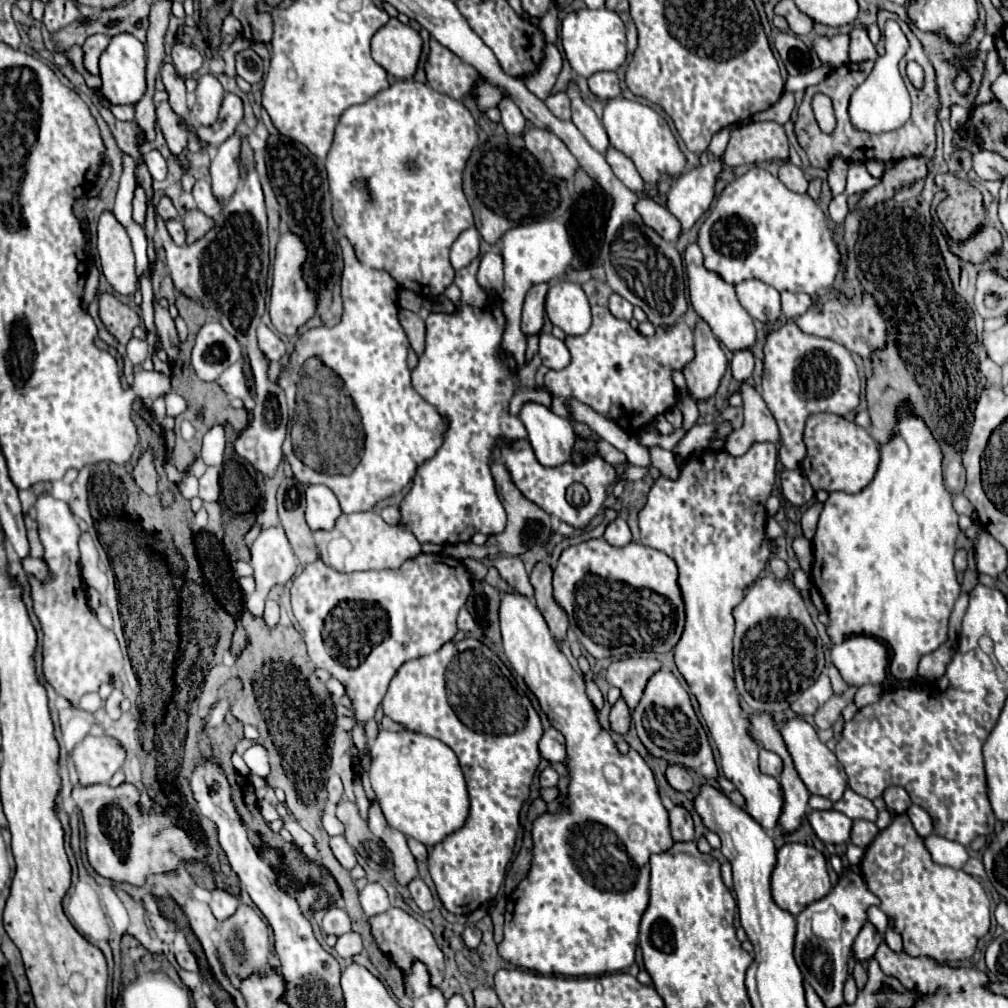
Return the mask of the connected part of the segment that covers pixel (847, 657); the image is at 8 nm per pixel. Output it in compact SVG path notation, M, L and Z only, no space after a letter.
M856 635L832 647L832 663L852 687L882 683L886 679L888 651L878 639Z

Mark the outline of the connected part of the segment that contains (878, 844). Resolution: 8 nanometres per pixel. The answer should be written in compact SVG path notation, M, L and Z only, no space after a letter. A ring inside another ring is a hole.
M888 787L888 789L884 791L884 801L886 801L886 807L894 809L896 813L900 813L900 817L894 817L894 819L892 819L892 825L890 825L888 829L880 831L880 833L876 835L876 839L870 843L870 847L866 849L866 855L864 855L862 863L860 863L860 867L862 867L862 875L864 875L864 881L866 881L868 889L880 897L880 901L882 901L880 909L882 909L886 915L888 915L888 919L890 919L892 927L894 927L894 929L896 929L896 931L902 935L906 953L912 953L914 957L926 955L926 957L932 957L932 959L936 959L936 961L940 961L940 963L964 963L964 961L968 961L968 959L972 957L974 949L976 949L976 943L978 943L978 939L980 939L980 937L984 937L984 935L990 931L990 901L988 901L988 897L986 897L986 893L984 893L984 889L982 889L982 885L980 885L980 883L978 883L978 881L976 881L972 875L964 873L962 869L952 869L952 867L936 865L936 863L934 863L934 861L928 857L928 851L924 849L924 843L922 843L922 839L920 839L920 837L916 837L916 831L912 829L912 823L908 821L906 809L908 809L908 805L912 805L912 801L910 801L910 797L908 797L908 793L906 793L904 789L900 789L900 787ZM956 901L976 901L976 929L956 929Z

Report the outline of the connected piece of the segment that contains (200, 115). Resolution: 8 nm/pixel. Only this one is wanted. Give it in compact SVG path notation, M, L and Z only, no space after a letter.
M204 75L198 79L196 87L196 99L190 107L192 117L200 125L214 125L218 121L218 111L224 99L224 89L220 81L212 75Z

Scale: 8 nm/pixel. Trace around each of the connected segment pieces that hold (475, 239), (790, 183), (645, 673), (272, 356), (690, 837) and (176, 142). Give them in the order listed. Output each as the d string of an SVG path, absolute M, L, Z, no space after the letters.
M470 227L460 233L460 237L454 241L450 251L450 263L454 271L466 267L478 255L478 243L480 243L480 235L476 227Z
M782 163L780 171L778 171L778 179L794 193L804 193L808 189L808 181L802 173L800 167L792 165L792 163Z
M648 651L623 655L619 660L613 661L606 671L608 683L618 687L622 691L622 697L626 699L628 707L634 709L644 693L644 685L648 683L648 677L660 669L662 663L658 659L648 658Z
M264 323L258 325L258 345L260 345L260 349L266 353L266 357L270 361L278 361L278 359L282 359L286 355L284 341L274 331L270 331Z
M682 807L670 809L670 829L672 829L672 839L676 843L694 841L694 825L692 825L692 817L686 809L682 809Z
M162 103L158 109L158 127L162 129L168 147L172 153L182 153L188 145L188 127L182 121L182 117L178 113L174 113L174 109L170 107L170 103Z

